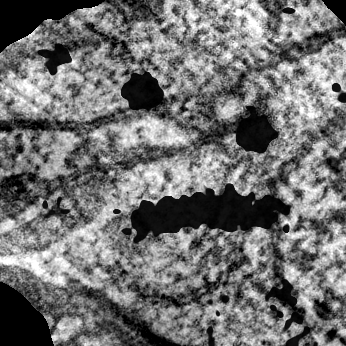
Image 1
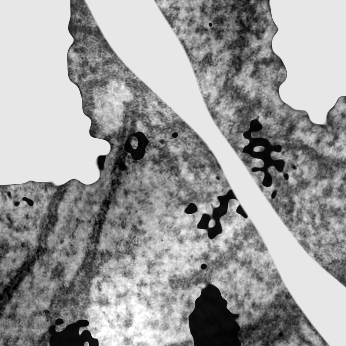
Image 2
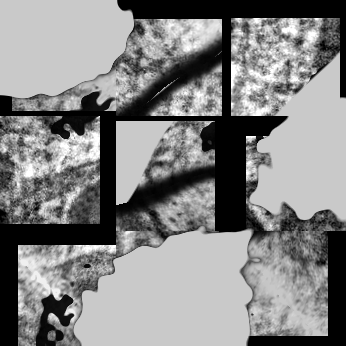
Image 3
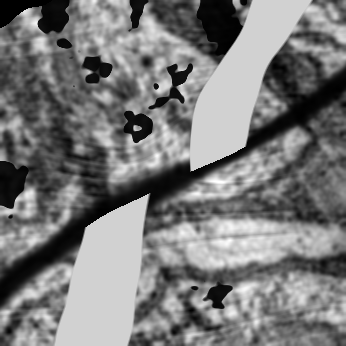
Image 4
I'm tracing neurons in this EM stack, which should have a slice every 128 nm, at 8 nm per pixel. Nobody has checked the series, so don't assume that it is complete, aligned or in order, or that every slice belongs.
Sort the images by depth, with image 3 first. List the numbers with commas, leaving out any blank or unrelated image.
3, 1, 2, 4

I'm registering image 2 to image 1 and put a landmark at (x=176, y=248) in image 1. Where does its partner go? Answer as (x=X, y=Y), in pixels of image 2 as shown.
(x=187, y=243)

